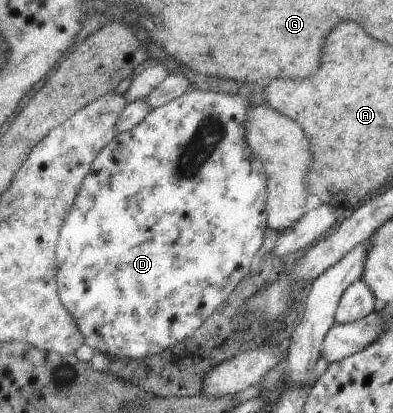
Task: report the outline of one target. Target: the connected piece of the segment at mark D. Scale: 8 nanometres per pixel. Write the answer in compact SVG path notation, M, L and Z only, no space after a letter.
M189 91L169 104L151 111L145 120L126 133L119 133L93 161L75 204L61 229L57 247L56 279L60 299L76 319L91 350L132 361L147 361L168 348L183 344L194 336L231 293L246 281L255 265L257 252L263 248L268 227L268 174L261 159L252 151L246 139L246 120L251 104L242 95L225 92Z

